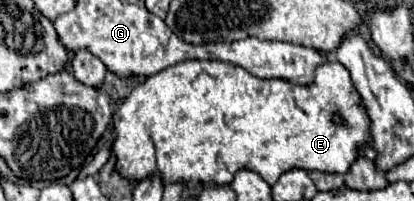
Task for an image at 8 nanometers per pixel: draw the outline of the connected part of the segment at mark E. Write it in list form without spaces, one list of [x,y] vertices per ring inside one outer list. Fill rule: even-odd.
[[[328,59],[326,63],[316,67],[314,73],[314,81],[310,85],[296,85],[284,79],[256,79],[252,73],[248,73],[242,67],[236,65],[228,65],[222,61],[182,61],[176,63],[174,67],[168,67],[156,75],[150,75],[142,85],[138,85],[130,97],[122,103],[122,107],[114,113],[114,129],[116,129],[116,139],[112,145],[112,153],[116,157],[116,169],[122,177],[128,179],[144,179],[150,173],[154,173],[156,169],[162,173],[162,181],[170,183],[170,181],[212,181],[218,185],[228,185],[234,177],[236,171],[240,169],[250,169],[254,173],[258,173],[268,185],[272,185],[284,171],[300,167],[306,171],[324,171],[324,173],[346,173],[352,163],[360,157],[360,151],[364,145],[370,143],[372,139],[372,131],[370,131],[370,117],[364,109],[364,103],[360,101],[360,93],[356,91],[352,77],[348,73],[348,69],[344,65],[340,65],[334,59]],[[334,117],[340,117],[342,121],[336,123]]]

